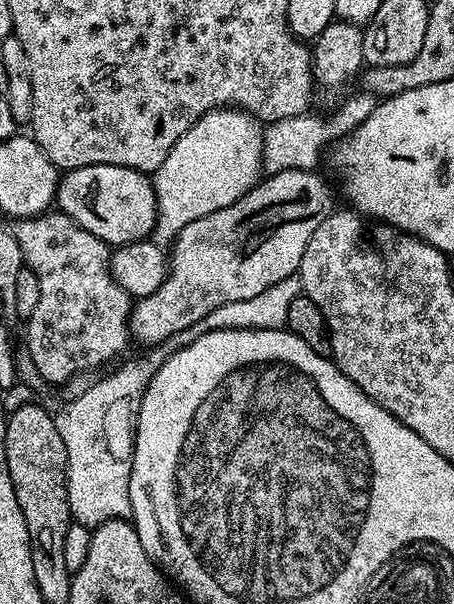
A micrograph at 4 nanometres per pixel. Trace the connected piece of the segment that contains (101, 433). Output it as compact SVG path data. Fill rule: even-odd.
M167 338L161 344L145 350L142 356L129 360L126 364L118 363L110 376L102 380L94 379L89 388L78 396L66 399L66 404L55 412L59 438L63 438L63 446L67 450L67 498L69 499L70 517L78 524L86 524L90 530L105 520L116 520L128 517L131 513L129 483L131 482L131 466L133 465L133 437L137 411L145 388L153 381L153 375L163 366L163 362L181 347L175 346L173 339Z

